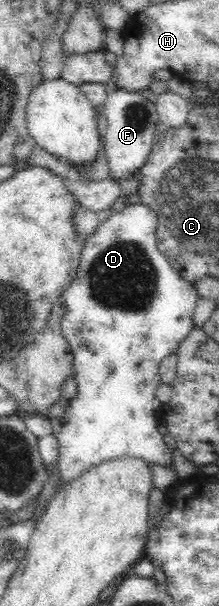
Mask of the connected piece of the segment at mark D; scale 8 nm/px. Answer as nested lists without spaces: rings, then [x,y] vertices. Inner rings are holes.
[[[128,203],[122,207],[120,212],[114,211],[84,243],[76,278],[67,286],[66,291],[60,296],[56,304],[62,312],[60,318],[61,331],[64,338],[68,341],[73,354],[73,376],[77,381],[77,394],[75,399],[65,403],[66,410],[61,418],[51,419],[52,434],[59,442],[59,455],[56,460],[56,464],[58,465],[56,467],[59,469],[58,476],[61,484],[58,488],[75,479],[77,476],[80,476],[88,467],[112,459],[134,457],[142,458],[152,465],[172,466],[173,464],[172,451],[168,448],[162,434],[158,431],[159,425],[157,425],[158,420],[156,420],[156,414],[160,412],[162,404],[155,398],[155,392],[161,383],[159,369],[164,358],[177,351],[180,342],[195,327],[193,314],[194,310],[196,310],[196,302],[200,297],[197,294],[194,283],[181,278],[180,274],[174,271],[171,263],[158,251],[157,227],[158,217],[156,217],[156,211],[144,203]]]

